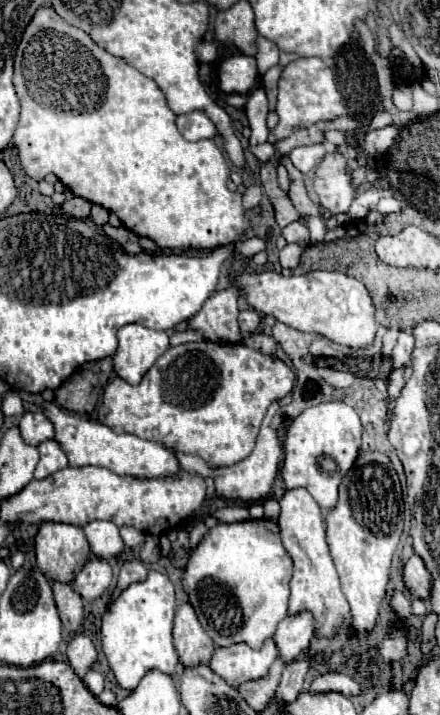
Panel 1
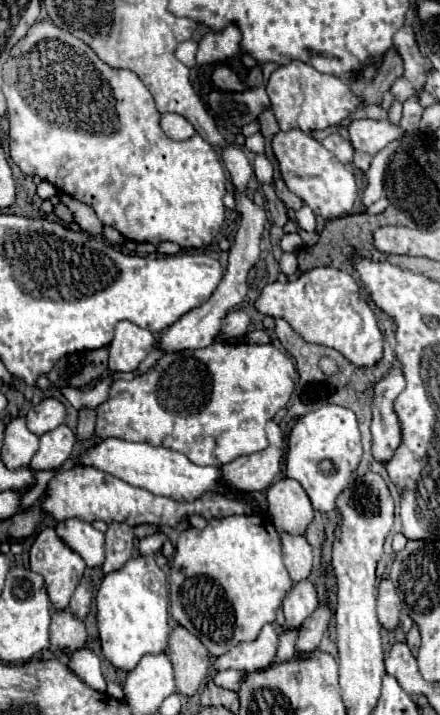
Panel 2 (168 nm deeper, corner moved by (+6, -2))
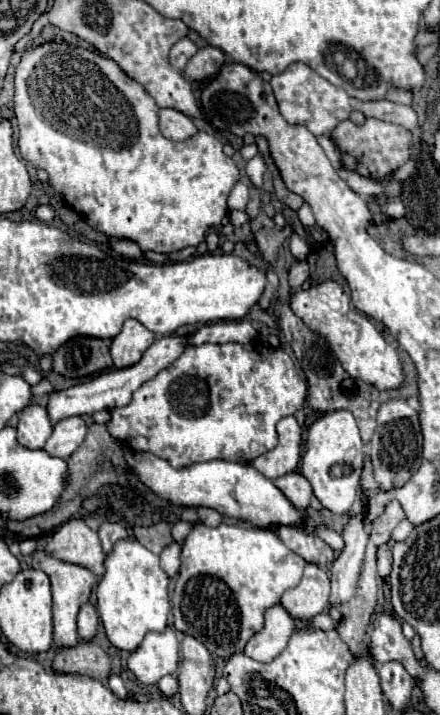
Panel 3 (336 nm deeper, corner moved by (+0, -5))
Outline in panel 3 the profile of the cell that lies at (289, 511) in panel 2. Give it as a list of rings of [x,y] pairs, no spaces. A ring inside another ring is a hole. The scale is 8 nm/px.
[[[294,471],[294,473],[286,473],[278,479],[274,479],[274,485],[294,503],[294,507],[298,509],[306,509],[310,505],[310,497],[312,497],[312,487],[308,483],[308,479]]]

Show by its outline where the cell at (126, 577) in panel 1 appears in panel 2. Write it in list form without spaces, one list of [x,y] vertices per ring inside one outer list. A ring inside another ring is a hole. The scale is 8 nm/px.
[[[112,522],[106,532],[106,560],[104,560],[104,572],[116,572],[120,570],[130,558],[134,548],[134,528],[128,524]]]

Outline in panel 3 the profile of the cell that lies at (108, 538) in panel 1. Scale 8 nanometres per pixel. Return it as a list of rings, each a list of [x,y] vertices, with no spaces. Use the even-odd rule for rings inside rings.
[[[70,519],[54,531],[44,545],[46,555],[64,563],[74,563],[90,569],[94,575],[104,575],[104,557],[98,533],[92,531],[82,519]]]

